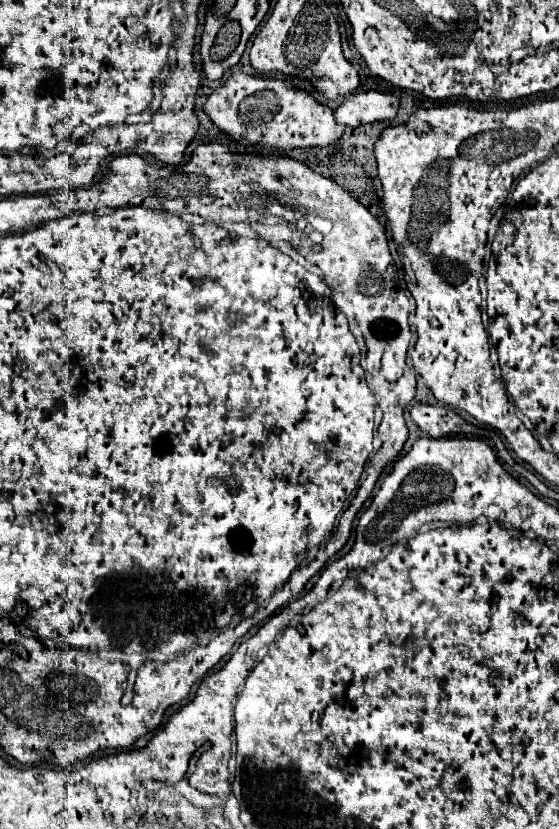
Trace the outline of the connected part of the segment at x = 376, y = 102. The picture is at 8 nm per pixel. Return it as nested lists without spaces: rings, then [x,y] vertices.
[[[379,90],[355,92],[343,100],[335,110],[335,120],[339,124],[357,128],[361,124],[371,124],[375,120],[395,118],[399,100],[393,94],[383,94]]]

